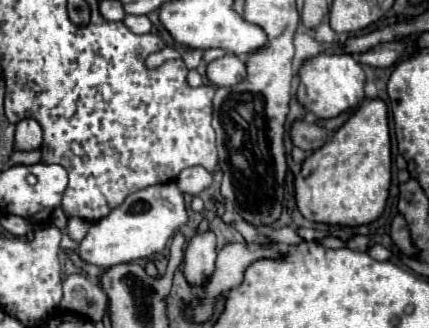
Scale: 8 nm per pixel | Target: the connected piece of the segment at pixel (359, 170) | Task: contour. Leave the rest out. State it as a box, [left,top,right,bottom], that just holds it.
[294,98,392,228]

